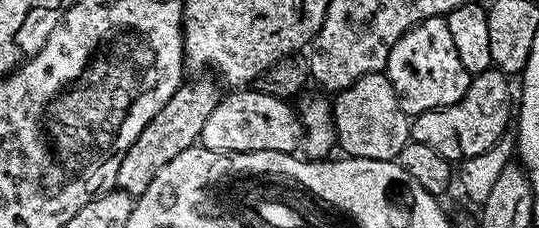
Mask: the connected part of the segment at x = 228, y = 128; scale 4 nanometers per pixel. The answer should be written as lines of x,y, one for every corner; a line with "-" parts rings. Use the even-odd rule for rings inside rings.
235,89
227,94
220,98
217,109
213,109
213,113
209,113
209,121
205,121
205,129
201,129
199,143
202,147
226,155
248,155
261,149
273,149
277,153
295,153
300,150
303,122
299,120
296,108
288,100
254,89

